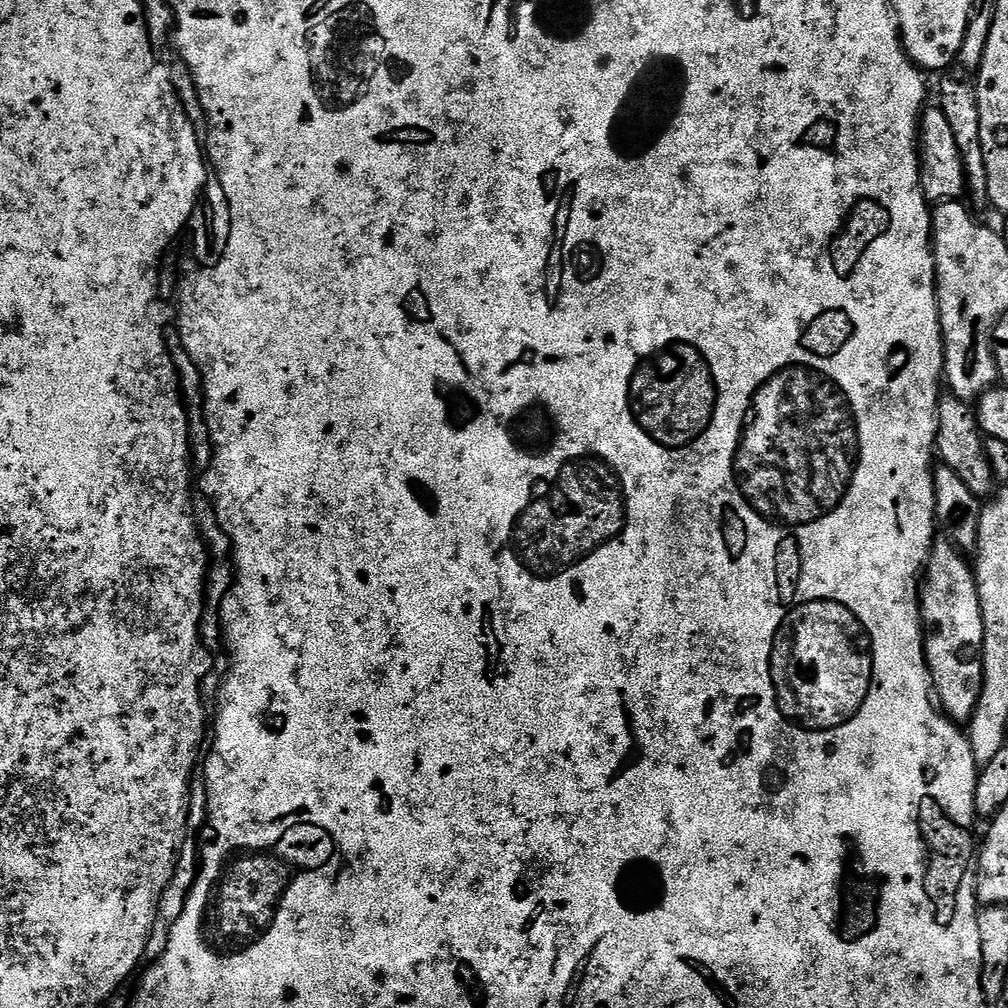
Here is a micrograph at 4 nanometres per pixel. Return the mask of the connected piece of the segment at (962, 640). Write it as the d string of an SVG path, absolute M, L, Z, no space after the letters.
M940 538L933 543L926 569L926 583L922 588L920 609L920 618L924 622L924 653L928 659L928 670L932 673L934 696L944 715L957 722L971 721L984 689L984 619L980 590L976 587L973 565L964 560L967 560L965 553L951 540Z

